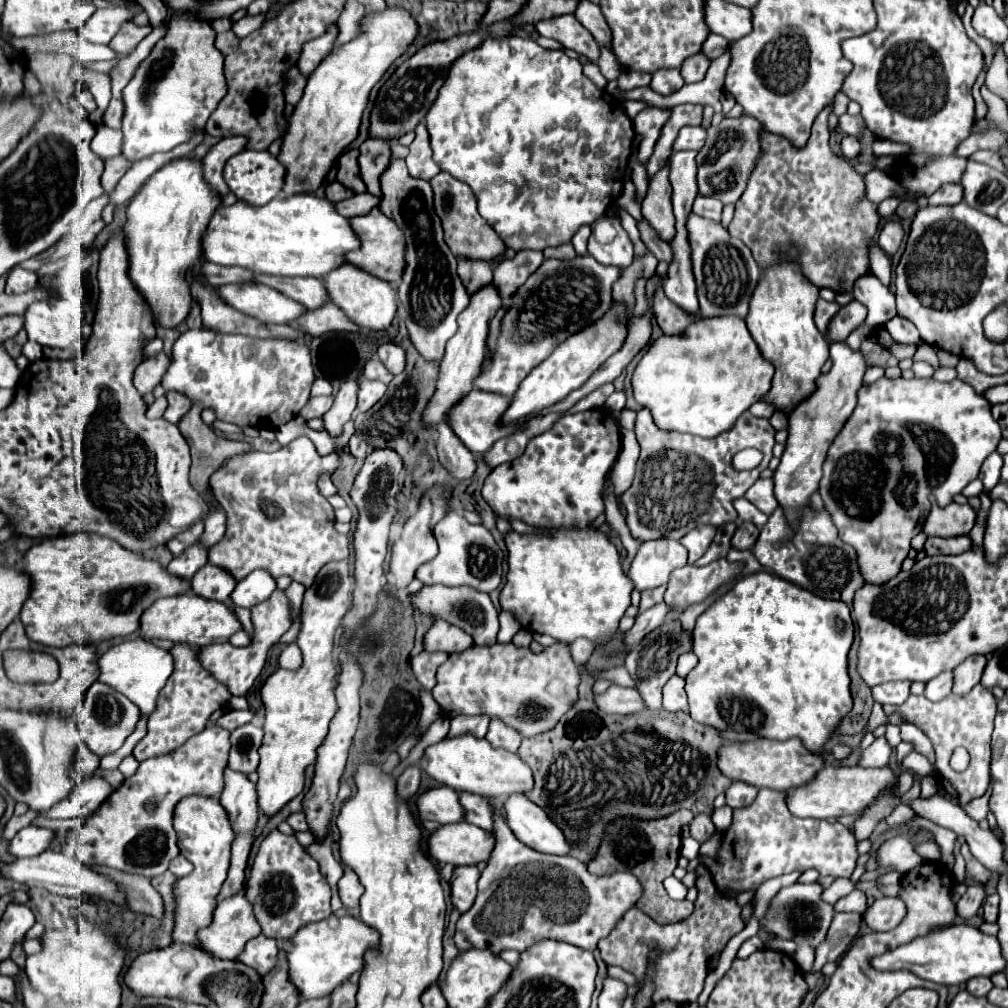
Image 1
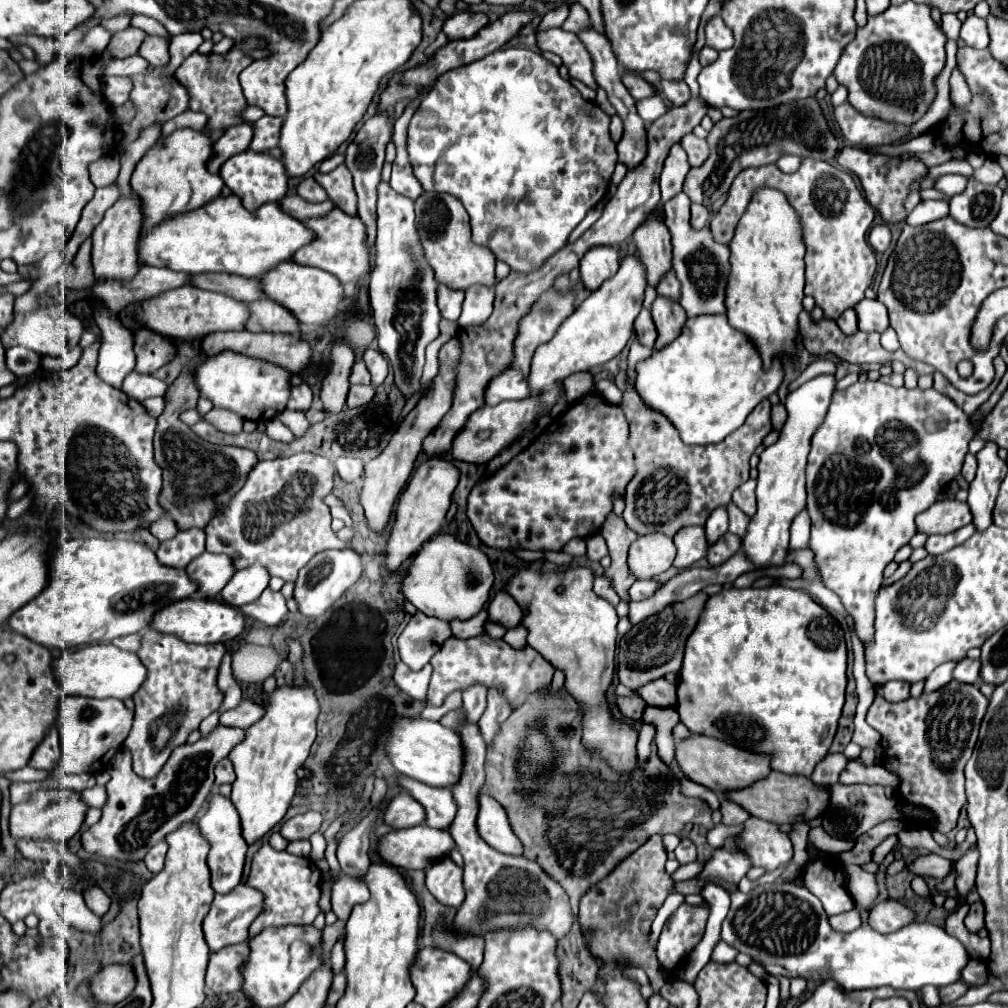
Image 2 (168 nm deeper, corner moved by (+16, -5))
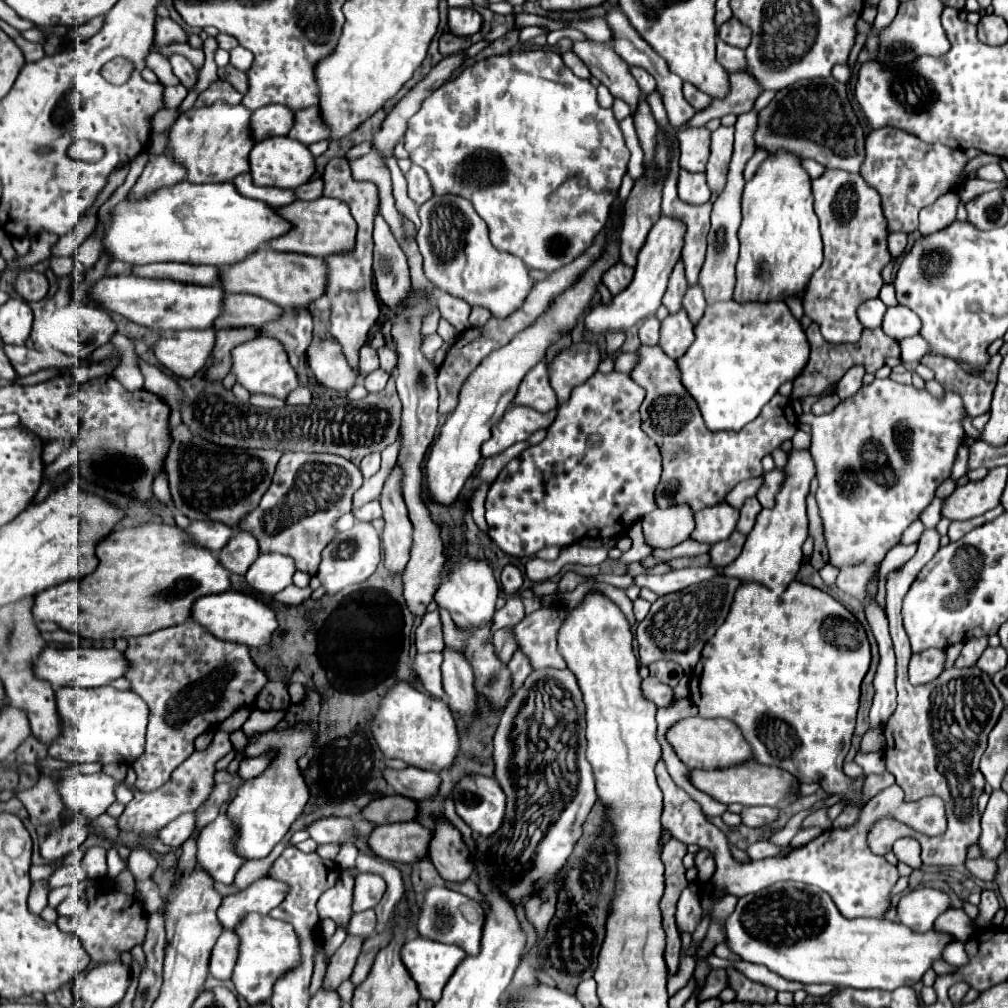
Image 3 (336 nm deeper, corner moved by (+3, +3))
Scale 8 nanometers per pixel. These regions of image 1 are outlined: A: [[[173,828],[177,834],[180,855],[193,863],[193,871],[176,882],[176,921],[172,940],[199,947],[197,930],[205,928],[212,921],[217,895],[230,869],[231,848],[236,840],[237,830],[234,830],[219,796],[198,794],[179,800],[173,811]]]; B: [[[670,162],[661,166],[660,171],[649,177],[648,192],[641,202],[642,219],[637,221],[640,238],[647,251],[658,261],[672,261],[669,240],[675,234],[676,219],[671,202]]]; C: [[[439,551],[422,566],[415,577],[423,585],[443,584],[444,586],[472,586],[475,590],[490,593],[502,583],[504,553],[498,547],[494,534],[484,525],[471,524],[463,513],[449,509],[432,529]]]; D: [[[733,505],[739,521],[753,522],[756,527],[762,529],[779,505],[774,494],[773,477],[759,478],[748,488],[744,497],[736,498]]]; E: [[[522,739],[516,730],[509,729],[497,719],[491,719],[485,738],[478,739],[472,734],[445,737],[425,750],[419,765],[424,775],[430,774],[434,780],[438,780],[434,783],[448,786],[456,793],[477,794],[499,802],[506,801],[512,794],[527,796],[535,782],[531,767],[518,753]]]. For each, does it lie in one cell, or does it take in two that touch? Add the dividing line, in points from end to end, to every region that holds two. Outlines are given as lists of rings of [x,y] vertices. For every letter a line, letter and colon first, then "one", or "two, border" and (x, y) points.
A: one
B: two, border (642, 217), (655, 230), (668, 243)
C: one
D: two, border (744, 497), (756, 506), (768, 516)
E: two, border (484, 738), (496, 748), (503, 748), (517, 753)

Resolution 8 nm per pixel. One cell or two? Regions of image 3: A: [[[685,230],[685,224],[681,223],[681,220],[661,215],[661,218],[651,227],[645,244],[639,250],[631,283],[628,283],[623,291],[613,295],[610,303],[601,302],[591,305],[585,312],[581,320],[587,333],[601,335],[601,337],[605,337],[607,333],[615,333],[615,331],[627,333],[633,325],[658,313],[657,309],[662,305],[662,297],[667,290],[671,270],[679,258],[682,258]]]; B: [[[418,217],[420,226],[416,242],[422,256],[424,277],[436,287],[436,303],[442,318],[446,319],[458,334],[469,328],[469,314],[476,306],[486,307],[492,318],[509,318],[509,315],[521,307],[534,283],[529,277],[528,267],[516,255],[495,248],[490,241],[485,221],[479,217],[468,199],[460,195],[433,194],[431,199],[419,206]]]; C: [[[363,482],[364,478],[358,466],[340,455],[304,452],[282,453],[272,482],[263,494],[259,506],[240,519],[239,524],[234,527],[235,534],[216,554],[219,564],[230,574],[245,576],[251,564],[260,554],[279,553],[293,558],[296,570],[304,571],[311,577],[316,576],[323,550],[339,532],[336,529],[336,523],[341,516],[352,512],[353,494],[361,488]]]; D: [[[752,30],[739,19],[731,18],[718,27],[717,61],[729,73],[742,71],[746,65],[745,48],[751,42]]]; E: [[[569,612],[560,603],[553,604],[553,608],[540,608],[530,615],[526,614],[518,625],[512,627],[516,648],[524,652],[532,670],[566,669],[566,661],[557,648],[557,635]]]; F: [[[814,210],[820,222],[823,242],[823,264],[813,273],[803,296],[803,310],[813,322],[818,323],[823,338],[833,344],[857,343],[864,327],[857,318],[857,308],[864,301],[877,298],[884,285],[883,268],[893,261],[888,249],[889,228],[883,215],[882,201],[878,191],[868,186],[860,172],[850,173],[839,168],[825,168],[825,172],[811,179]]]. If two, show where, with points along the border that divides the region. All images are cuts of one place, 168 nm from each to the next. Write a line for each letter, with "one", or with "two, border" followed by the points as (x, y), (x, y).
A: one
B: two, border (437, 291), (443, 291), (462, 298), (471, 308)
C: two, border (235, 533), (247, 531), (256, 540), (260, 553)
D: two, border (718, 39), (720, 38), (744, 50)
E: one
F: one

